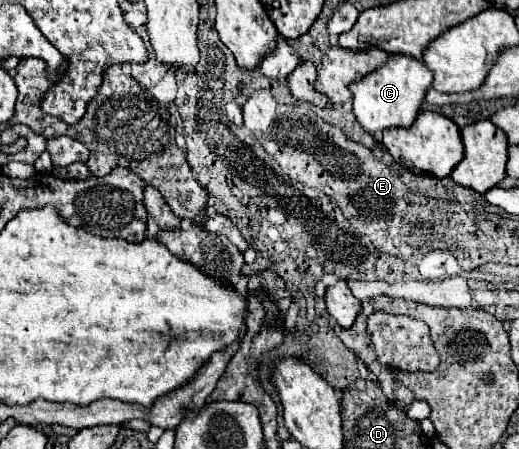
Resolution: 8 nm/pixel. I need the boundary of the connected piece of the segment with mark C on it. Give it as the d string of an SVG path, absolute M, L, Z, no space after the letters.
M390 55L384 67L350 85L350 91L354 95L354 117L368 133L376 133L388 127L412 127L430 87L432 73L422 61L404 55Z

